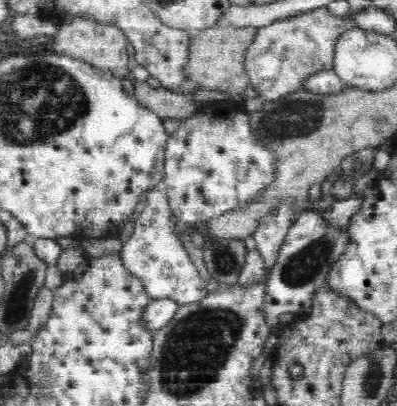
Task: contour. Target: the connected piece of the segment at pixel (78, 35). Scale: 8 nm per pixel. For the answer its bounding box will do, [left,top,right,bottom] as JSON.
[51,16,132,80]

